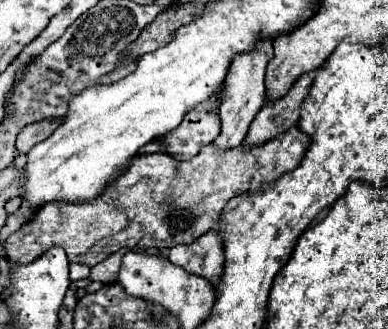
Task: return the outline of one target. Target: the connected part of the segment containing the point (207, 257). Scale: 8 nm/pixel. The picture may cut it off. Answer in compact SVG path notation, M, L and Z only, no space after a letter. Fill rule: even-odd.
M217 229L201 235L189 245L175 245L167 259L189 273L197 273L215 283L223 273L223 239Z

